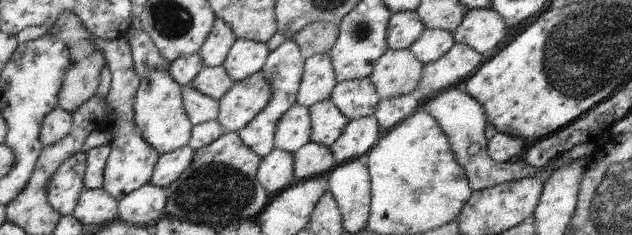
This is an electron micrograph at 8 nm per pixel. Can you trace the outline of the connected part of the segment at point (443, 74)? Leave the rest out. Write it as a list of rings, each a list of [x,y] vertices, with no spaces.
[[[455,43],[450,50],[440,57],[436,62],[424,65],[418,90],[423,97],[430,99],[442,92],[444,89],[456,87],[461,81],[466,81],[475,70],[482,64],[482,54],[476,52],[468,45]]]

